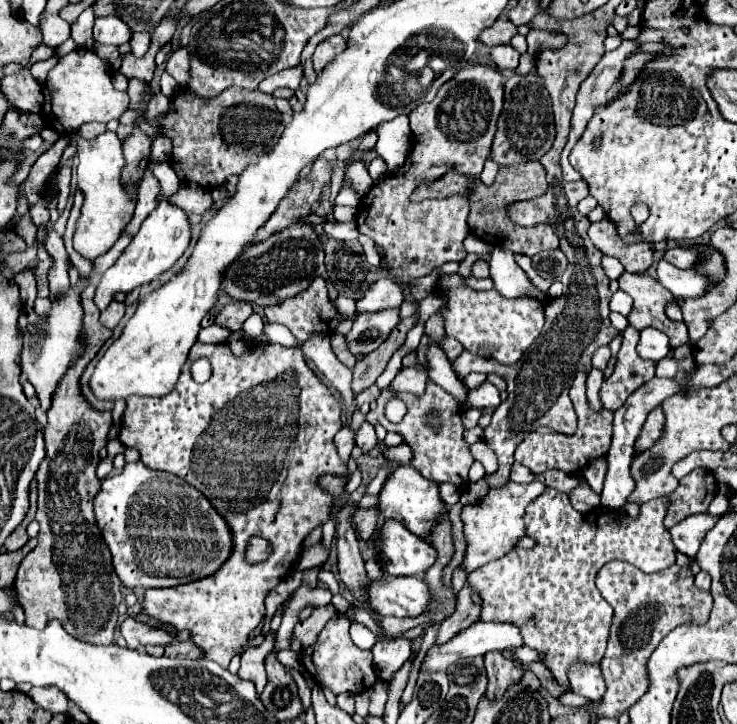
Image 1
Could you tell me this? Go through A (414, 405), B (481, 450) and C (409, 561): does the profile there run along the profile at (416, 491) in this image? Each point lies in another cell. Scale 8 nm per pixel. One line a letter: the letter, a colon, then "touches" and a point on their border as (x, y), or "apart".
A: touches (422, 474)
B: apart
C: touches (406, 528)

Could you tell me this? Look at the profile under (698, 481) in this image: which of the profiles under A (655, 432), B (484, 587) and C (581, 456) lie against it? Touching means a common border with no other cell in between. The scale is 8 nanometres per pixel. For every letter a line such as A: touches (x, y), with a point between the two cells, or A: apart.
A: apart
B: touches (667, 513)
C: apart

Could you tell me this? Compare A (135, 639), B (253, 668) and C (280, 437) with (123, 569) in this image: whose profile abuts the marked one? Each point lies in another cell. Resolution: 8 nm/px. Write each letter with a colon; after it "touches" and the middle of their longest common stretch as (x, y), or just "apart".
A: apart
B: apart
C: touches (211, 506)

